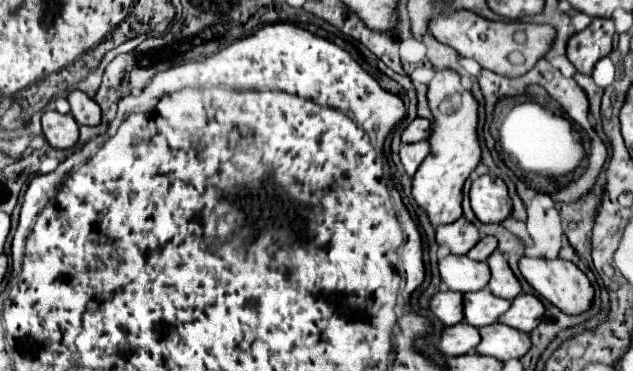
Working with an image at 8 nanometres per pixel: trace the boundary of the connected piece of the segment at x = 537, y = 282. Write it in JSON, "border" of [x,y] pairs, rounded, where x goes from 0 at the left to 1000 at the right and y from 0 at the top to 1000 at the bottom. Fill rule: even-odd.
{"border":[[[828,690],[821,701],[821,733],[831,749],[831,760],[866,814],[872,814],[875,825],[882,825],[891,846],[897,852],[913,852],[923,846],[926,836],[932,836],[935,809],[938,809],[938,776],[932,765],[932,755],[926,749],[926,739],[907,717],[897,701],[853,701],[853,695],[837,695]]]}

